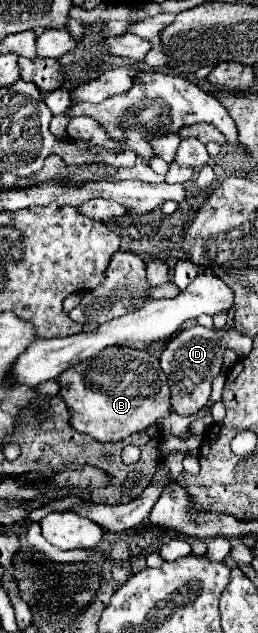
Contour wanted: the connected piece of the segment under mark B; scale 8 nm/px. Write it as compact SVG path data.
M108 346L98 356L88 358L86 362L80 362L78 366L72 366L70 370L62 372L62 376L58 376L58 380L62 384L60 396L66 400L70 412L72 412L72 426L78 432L96 438L102 444L120 442L130 434L144 432L150 426L158 424L162 416L168 416L170 412L174 412L172 404L170 404L170 384L158 364L156 352L136 350L136 348L128 348L128 346Z

